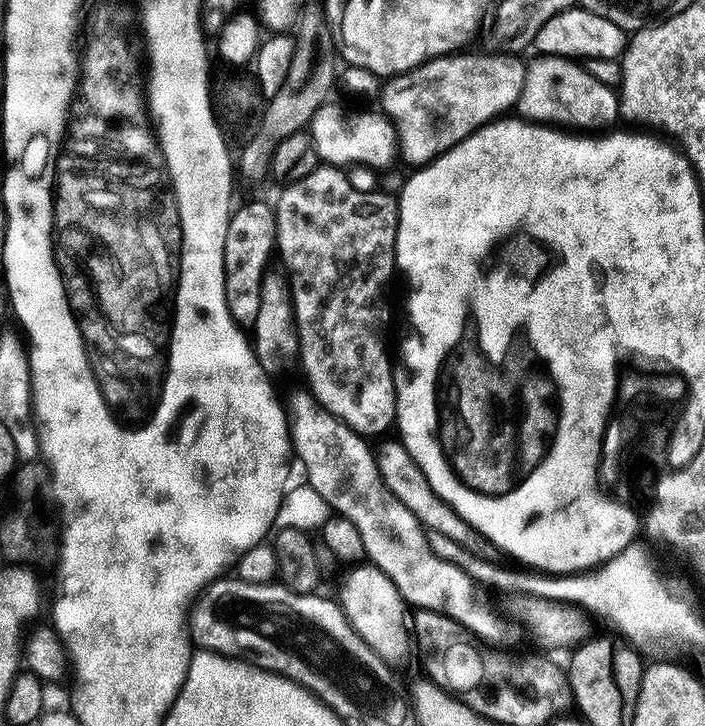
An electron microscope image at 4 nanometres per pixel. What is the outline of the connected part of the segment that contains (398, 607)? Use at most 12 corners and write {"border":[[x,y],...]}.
{"border":[[371,562],[347,569],[338,603],[385,662],[410,652],[406,605]]}

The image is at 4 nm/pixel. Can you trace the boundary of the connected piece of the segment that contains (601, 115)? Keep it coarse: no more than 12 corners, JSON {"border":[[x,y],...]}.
{"border":[[537,55],[517,115],[598,130],[619,95],[585,65]]}

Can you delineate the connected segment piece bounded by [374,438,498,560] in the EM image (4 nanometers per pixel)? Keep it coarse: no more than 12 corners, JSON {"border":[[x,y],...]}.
{"border":[[399,438],[374,451],[384,485],[428,532],[470,554],[498,549],[438,498]]}

